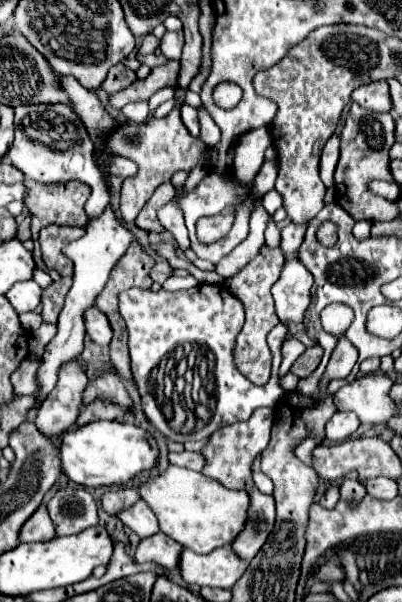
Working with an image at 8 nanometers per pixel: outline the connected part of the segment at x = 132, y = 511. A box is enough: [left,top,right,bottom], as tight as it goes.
[117,499,157,537]

